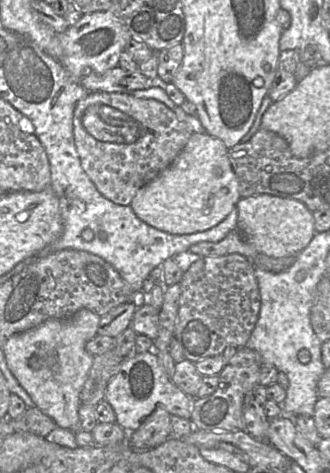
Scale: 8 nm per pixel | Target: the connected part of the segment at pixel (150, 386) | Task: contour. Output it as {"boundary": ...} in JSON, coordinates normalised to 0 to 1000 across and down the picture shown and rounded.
{"boundary":[[[461,738],[427,748],[400,748],[373,761],[324,814],[315,844],[342,863],[352,894],[394,915],[418,909],[476,871],[506,871],[576,888],[582,844],[591,841],[570,837],[521,808]]]}

